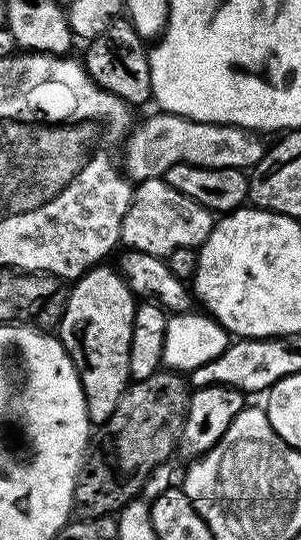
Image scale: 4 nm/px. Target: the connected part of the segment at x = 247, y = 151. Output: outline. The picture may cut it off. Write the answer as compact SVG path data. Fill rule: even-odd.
M161 112L138 123L130 132L123 149L123 171L130 181L162 178L173 166L186 164L200 168L252 170L264 158L267 144L258 133L234 124L203 124L185 116Z

